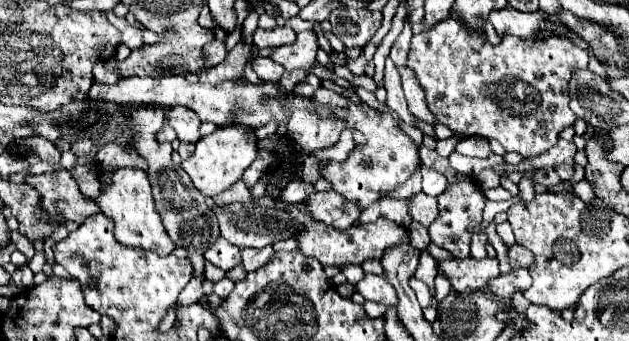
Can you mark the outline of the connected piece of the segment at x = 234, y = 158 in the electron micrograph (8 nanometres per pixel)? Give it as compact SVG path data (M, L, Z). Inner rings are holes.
M226 125L218 127L214 133L202 137L196 143L194 153L182 161L182 169L190 175L192 183L202 191L204 197L216 197L224 193L232 183L236 183L244 169L258 157L258 139L254 129L248 125Z

